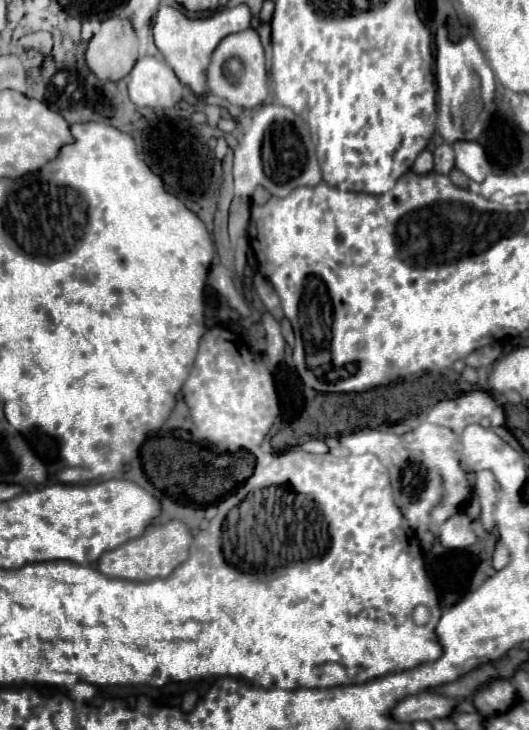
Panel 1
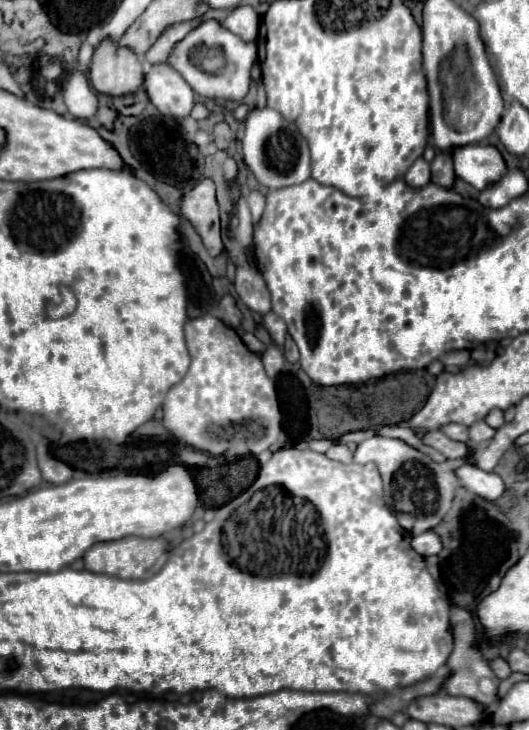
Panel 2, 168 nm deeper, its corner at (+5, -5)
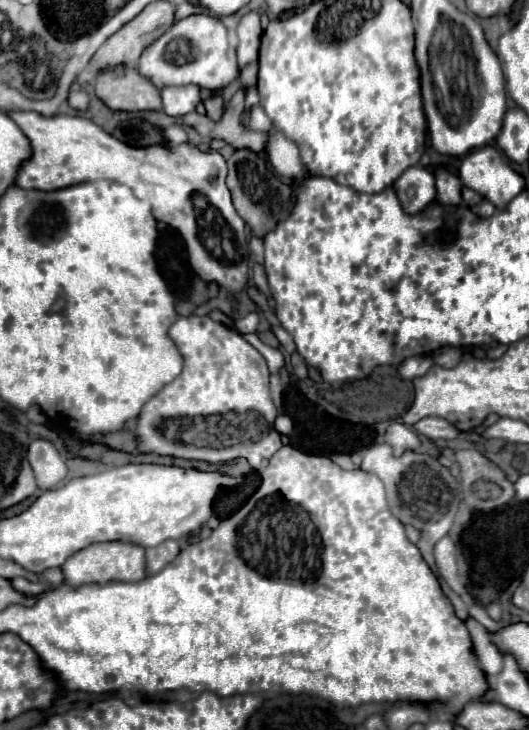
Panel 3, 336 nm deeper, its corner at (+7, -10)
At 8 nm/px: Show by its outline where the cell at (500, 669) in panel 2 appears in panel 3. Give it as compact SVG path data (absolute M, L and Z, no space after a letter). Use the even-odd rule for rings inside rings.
M469 618L469 622L465 624L471 638L473 638L473 646L475 646L475 654L479 658L479 664L483 668L483 672L487 676L497 676L501 672L503 666L503 654L501 650L493 644L489 632L473 618Z

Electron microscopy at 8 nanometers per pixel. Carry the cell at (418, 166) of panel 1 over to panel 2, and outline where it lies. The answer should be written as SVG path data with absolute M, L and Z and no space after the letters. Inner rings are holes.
M419 157L419 161L415 161L415 165L411 165L411 169L405 173L405 183L419 189L423 185L427 185L431 181L431 169L429 169L429 163Z

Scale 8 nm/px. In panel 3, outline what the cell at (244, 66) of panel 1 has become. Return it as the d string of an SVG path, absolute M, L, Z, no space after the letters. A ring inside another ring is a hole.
M197 14L175 22L153 46L149 46L139 60L139 72L145 74L157 88L195 84L199 88L207 88L209 92L219 92L239 78L241 68L223 22L209 14Z

